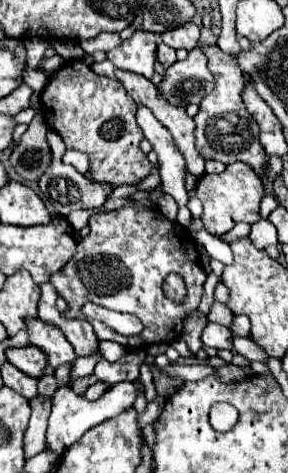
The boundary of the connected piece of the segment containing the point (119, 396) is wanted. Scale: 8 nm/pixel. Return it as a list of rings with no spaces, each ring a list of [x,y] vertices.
[[[119,382],[115,386],[111,386],[105,396],[101,396],[95,402],[89,402],[85,396],[75,394],[69,386],[61,386],[55,390],[51,404],[51,416],[49,416],[49,426],[47,426],[47,450],[51,454],[61,456],[71,444],[75,444],[89,428],[101,424],[103,420],[109,420],[111,416],[117,416],[119,412],[123,412],[125,408],[131,408],[133,402],[137,398],[137,388],[133,382]]]

